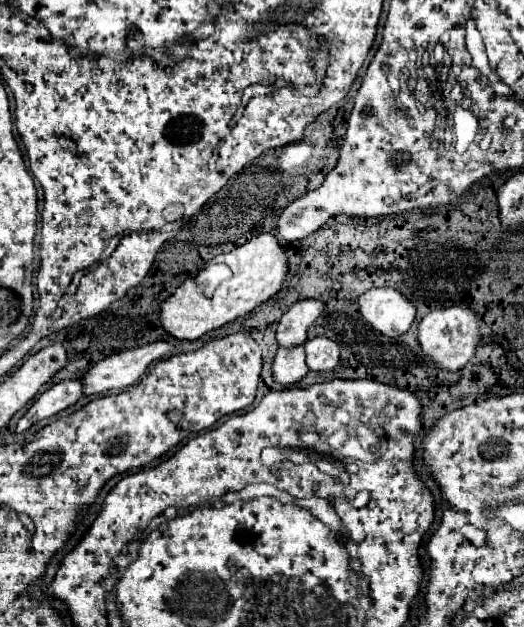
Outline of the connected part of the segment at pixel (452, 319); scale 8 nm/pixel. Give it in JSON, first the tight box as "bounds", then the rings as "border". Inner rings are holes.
{"bounds":[417,306,481,372],"border":[[[451,306],[451,308],[439,308],[435,312],[429,312],[417,328],[417,340],[421,344],[423,354],[441,370],[445,372],[457,372],[461,370],[475,354],[481,334],[479,334],[479,320],[471,310],[465,306]]]}

